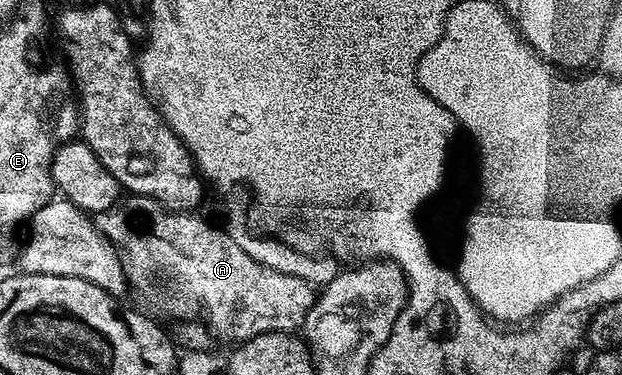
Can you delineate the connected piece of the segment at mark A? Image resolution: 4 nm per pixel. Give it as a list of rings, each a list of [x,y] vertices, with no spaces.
[[[127,193],[114,203],[111,210],[101,215],[100,229],[113,242],[122,258],[129,289],[132,294],[134,290],[138,297],[137,305],[159,319],[186,320],[191,317],[190,310],[202,310],[201,317],[211,335],[218,337],[219,334],[227,338],[230,344],[246,342],[261,334],[297,331],[314,306],[315,287],[297,276],[285,275],[284,272],[257,263],[226,234],[221,225],[213,226],[196,215],[194,212],[167,210],[154,198],[131,193]]]

